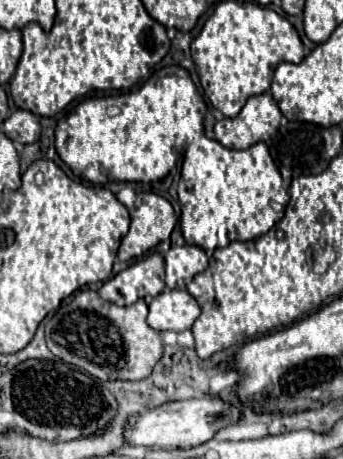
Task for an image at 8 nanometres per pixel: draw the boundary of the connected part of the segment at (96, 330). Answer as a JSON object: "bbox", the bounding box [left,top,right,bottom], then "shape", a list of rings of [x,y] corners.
{"bbox":[45,290,163,380],"shape":[[[83,290],[63,302],[45,322],[47,348],[65,364],[81,366],[97,380],[143,380],[163,356],[163,340],[147,324],[147,304],[137,300],[131,306],[117,306],[101,300],[97,292]]]}

